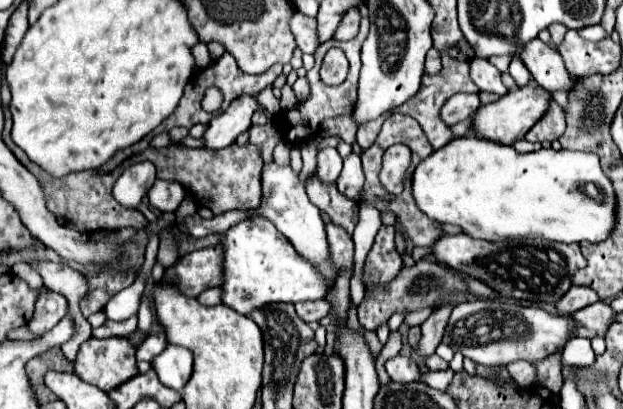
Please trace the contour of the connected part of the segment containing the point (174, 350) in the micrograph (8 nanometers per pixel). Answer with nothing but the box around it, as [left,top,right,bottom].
[152,344,192,392]

